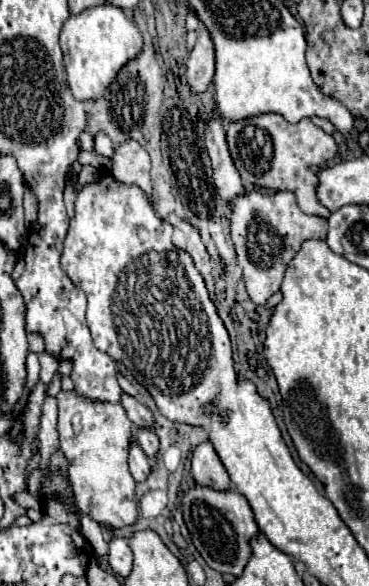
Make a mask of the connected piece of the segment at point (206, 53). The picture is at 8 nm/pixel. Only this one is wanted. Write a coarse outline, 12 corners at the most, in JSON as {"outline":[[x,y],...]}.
{"outline":[[207,30],[187,60],[193,94],[207,90],[215,74],[215,50]]}

